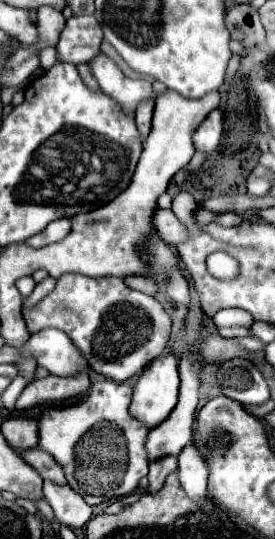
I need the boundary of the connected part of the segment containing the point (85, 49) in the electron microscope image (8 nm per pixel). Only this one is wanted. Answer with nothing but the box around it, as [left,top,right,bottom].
[56,16,102,62]

